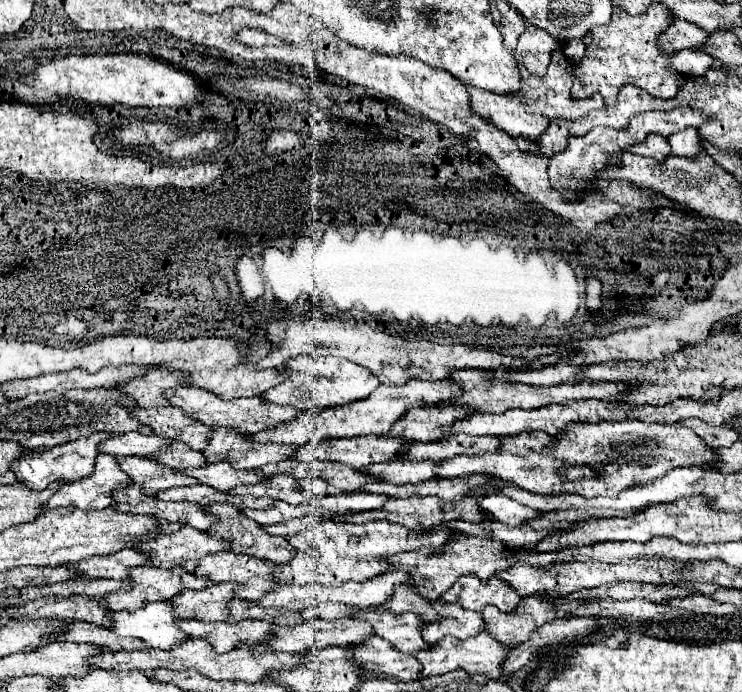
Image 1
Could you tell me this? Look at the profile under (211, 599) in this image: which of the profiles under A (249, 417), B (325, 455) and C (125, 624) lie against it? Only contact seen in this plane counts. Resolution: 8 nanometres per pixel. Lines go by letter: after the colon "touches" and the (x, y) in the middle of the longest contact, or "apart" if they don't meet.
A: apart
B: apart
C: touches (171, 611)

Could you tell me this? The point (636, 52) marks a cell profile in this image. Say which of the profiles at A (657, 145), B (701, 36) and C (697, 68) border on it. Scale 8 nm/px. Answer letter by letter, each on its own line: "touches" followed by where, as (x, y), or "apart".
A: apart
B: touches (661, 35)
C: touches (675, 68)

